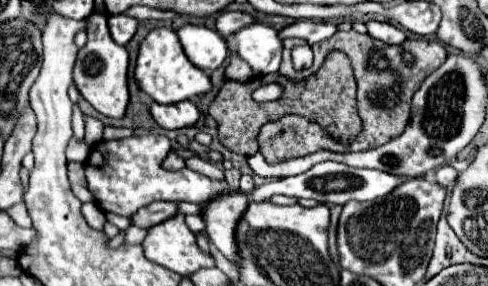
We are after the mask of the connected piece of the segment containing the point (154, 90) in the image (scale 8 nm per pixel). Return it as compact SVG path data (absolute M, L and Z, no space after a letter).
M167 27L153 29L145 37L145 41L141 43L139 57L137 57L137 67L135 67L135 79L137 79L137 85L147 95L151 95L157 103L163 103L163 105L185 101L185 99L191 99L195 95L203 95L203 93L211 91L209 75L205 71L201 71L199 67L195 67L183 55L177 33L173 29L167 29Z

